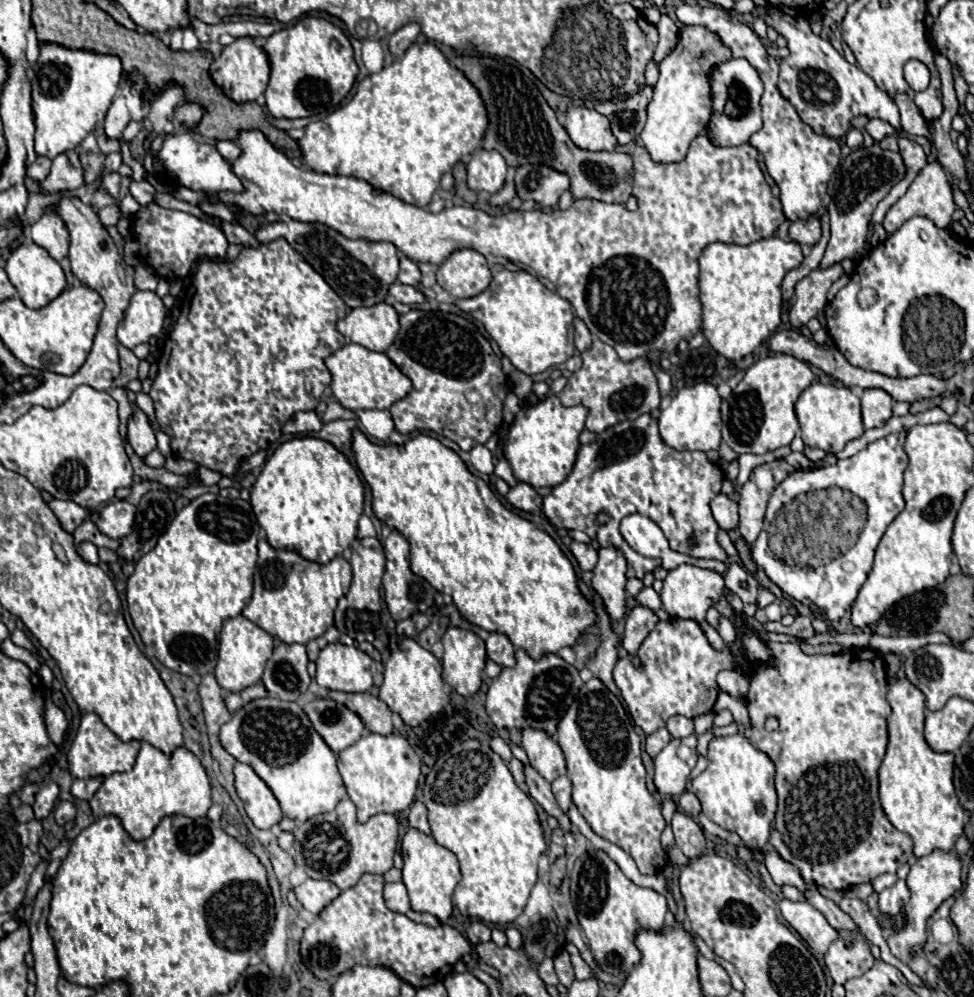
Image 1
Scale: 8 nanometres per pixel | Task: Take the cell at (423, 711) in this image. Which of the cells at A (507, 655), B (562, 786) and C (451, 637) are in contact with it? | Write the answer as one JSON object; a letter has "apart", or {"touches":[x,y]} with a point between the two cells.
{"A":"apart","B":"apart","C":{"touches":[441,671]}}

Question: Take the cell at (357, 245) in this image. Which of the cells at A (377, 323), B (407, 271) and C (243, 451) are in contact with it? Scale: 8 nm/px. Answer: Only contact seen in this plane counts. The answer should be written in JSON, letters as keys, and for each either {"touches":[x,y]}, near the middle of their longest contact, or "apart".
{"A":{"touches":[367,306]},"B":{"touches":[398,265]},"C":{"touches":[311,266]}}

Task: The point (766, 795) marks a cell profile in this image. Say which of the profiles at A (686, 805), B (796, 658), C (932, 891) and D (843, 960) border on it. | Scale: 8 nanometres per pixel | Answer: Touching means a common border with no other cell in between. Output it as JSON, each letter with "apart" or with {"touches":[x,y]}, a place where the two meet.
{"A":{"touches":[697,798]},"B":{"touches":[774,770]},"C":"apart","D":"apart"}

